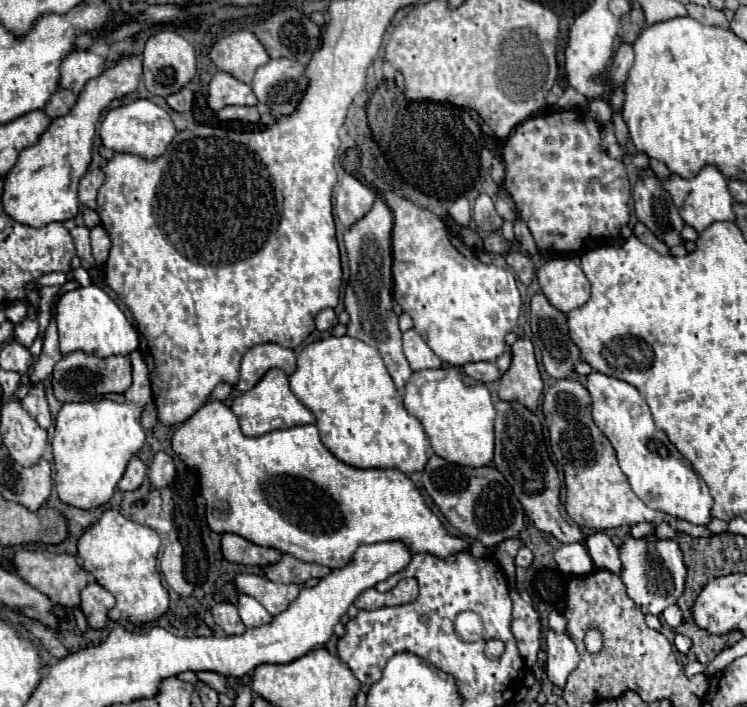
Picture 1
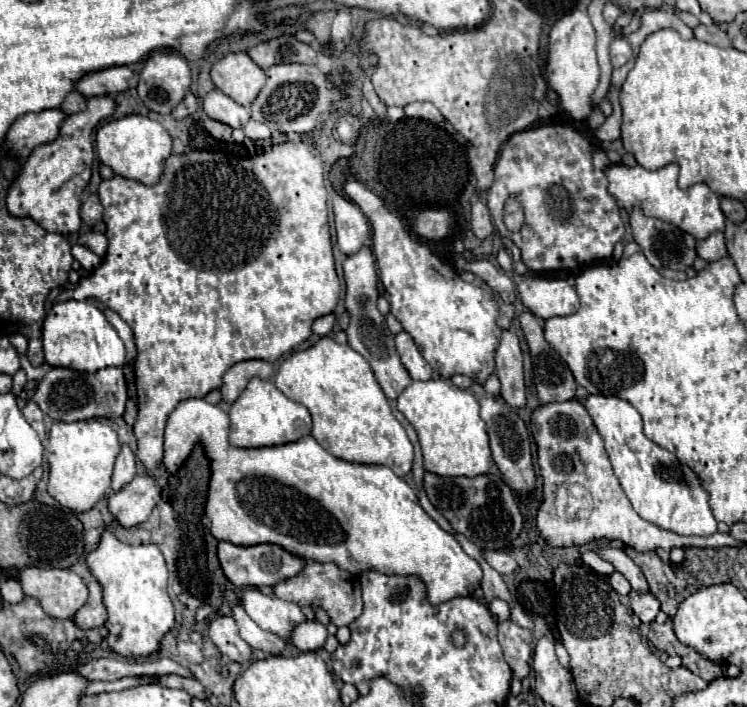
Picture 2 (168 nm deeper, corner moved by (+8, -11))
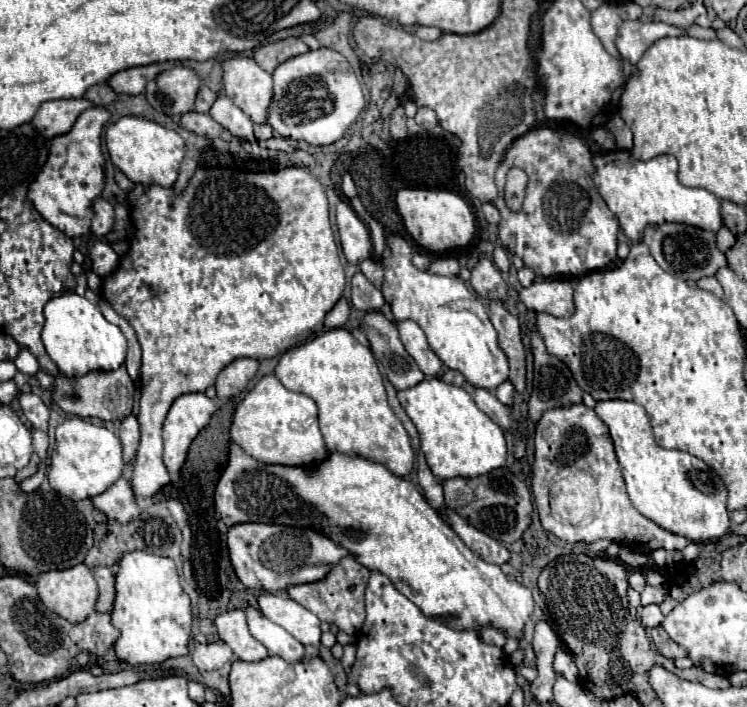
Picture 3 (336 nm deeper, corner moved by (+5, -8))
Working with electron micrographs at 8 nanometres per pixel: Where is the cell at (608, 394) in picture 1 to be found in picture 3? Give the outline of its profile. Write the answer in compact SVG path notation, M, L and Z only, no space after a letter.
M605 400L597 402L595 412L611 430L629 498L645 518L673 534L685 536L695 544L721 540L731 530L727 488L723 480L703 460L681 450L661 448L653 438L649 416L641 404Z

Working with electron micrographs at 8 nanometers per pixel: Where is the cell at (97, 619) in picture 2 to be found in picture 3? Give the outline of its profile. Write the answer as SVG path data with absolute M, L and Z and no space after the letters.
M97 566L93 572L95 572L95 580L99 584L99 600L97 600L95 610L111 612L113 600L115 600L115 574L111 568L105 568L105 566Z

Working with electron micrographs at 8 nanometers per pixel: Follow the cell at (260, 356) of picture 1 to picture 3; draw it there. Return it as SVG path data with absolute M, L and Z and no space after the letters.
M239 358L239 360L233 360L231 364L227 364L219 376L217 376L217 382L215 382L215 390L217 390L217 398L221 400L227 400L227 398L233 398L233 396L239 396L249 380L257 374L257 360L253 358Z

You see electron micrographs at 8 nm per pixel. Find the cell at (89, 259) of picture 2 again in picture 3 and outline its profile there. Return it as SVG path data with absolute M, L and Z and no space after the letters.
M93 240L89 244L89 256L93 260L93 272L101 278L109 276L121 260L121 256L103 240Z

